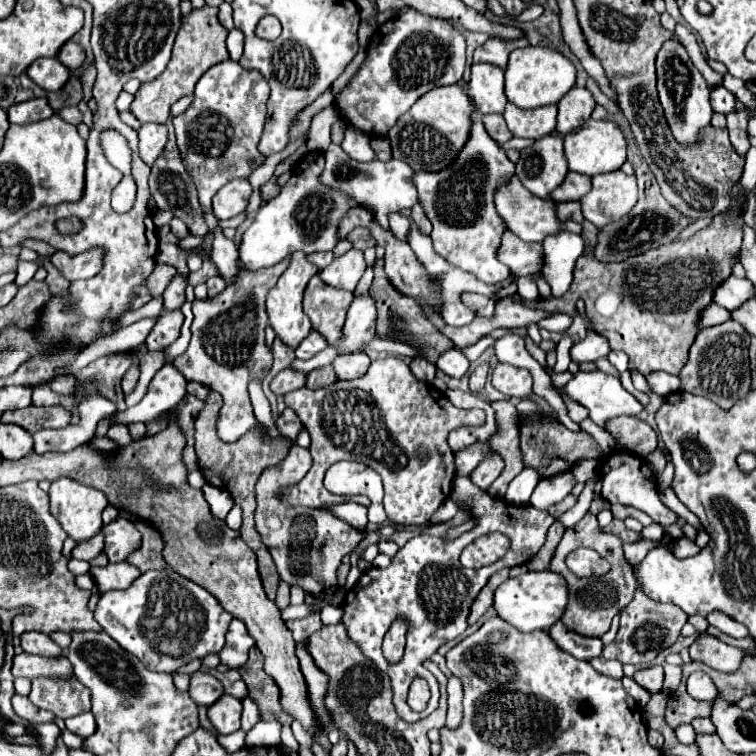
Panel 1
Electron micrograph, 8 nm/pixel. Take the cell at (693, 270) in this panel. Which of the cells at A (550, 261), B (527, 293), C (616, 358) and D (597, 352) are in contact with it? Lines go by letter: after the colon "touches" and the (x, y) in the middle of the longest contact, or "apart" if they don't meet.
A: touches (572, 277)
B: touches (531, 301)
C: touches (626, 354)
D: touches (604, 338)

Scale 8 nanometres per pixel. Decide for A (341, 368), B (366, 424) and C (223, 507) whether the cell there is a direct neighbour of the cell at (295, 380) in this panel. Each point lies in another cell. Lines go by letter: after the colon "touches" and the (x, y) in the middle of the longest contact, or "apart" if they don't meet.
A: apart
B: touches (293, 390)
C: apart

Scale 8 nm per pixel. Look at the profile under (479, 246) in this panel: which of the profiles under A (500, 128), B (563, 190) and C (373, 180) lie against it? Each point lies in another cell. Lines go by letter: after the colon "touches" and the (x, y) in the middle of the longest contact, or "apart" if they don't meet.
A: touches (487, 131)
B: apart
C: touches (415, 187)

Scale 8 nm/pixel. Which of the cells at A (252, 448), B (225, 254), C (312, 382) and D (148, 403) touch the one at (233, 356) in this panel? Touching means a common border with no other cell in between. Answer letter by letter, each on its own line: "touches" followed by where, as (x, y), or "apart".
A: touches (218, 419)
B: touches (235, 280)
C: apart
D: touches (179, 372)

